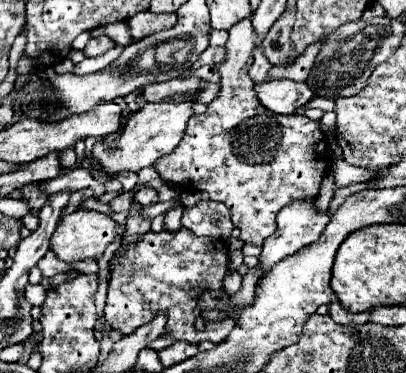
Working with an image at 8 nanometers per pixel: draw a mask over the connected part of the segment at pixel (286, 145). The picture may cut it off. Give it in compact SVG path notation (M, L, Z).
M252 16L240 20L238 24L234 24L234 26L228 30L230 38L228 38L228 42L226 42L226 60L218 66L220 76L222 76L222 82L220 82L220 96L218 96L216 100L212 100L212 104L208 104L208 110L206 110L204 114L200 114L200 116L192 116L192 118L188 120L186 134L184 134L184 138L180 140L180 144L176 146L176 150L170 152L168 156L162 156L154 166L156 166L158 174L160 174L164 180L168 180L168 182L172 182L172 184L178 184L178 186L186 186L186 188L190 188L190 190L208 192L208 194L210 194L210 200L216 200L216 202L226 204L226 206L230 208L230 214L232 214L232 222L234 222L234 226L240 230L240 240L242 240L244 244L262 246L264 240L266 240L268 236L272 236L272 232L276 232L276 214L278 214L284 206L288 206L288 204L292 204L292 202L296 202L296 200L316 200L316 198L318 198L318 194L320 194L320 186L322 186L322 180L324 180L326 172L330 170L332 158L330 158L330 150L328 150L328 144L326 144L324 132L320 132L320 124L318 124L316 120L310 120L308 116L300 116L300 114L284 116L284 114L268 112L268 110L266 110L266 108L256 100L254 82L250 80L248 70L250 70L250 64L254 62L252 52L254 52L254 48L256 48L256 44L258 44L258 36L256 36L256 32L254 32L254 28L252 28L252 20L250 20L250 18L252 18Z

